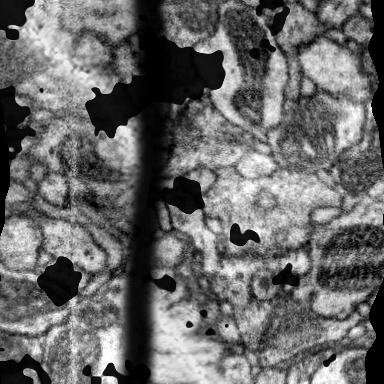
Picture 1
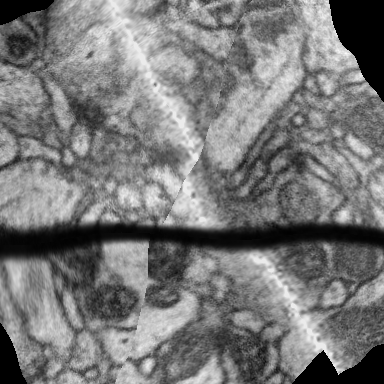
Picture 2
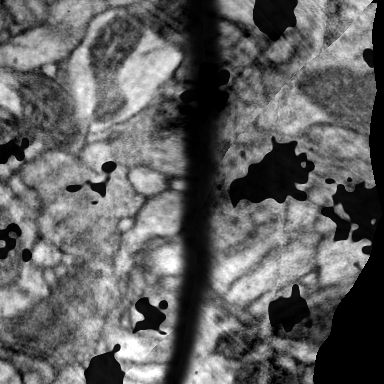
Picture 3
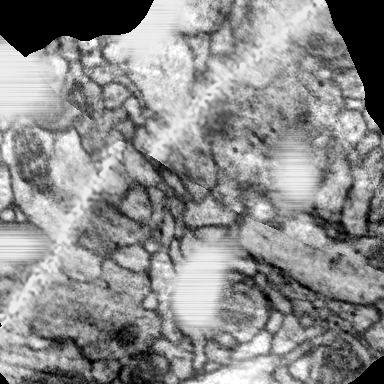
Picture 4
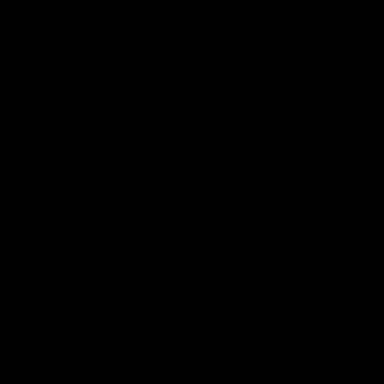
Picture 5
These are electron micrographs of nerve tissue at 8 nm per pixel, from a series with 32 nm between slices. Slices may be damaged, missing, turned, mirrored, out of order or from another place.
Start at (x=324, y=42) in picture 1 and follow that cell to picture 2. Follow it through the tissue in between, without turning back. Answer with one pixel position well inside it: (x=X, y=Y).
(x=125, y=378)

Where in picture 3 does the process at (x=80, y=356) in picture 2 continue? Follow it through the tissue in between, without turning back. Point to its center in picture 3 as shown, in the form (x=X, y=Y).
(x=67, y=16)

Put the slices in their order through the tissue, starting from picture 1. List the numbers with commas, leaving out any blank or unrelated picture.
1, 3, 4, 2

